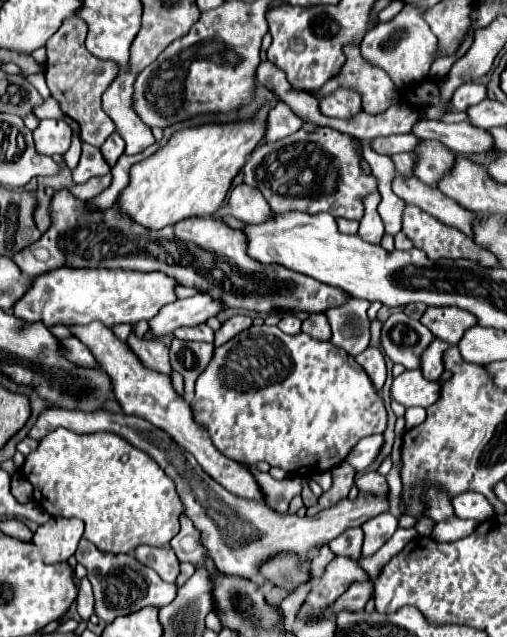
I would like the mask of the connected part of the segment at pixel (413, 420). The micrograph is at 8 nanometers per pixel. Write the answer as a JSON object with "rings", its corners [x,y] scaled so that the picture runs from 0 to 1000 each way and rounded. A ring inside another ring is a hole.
{"rings":[[[811,639],[811,642],[799,645],[799,673],[803,670],[819,670],[819,667],[826,667],[834,661],[838,661],[838,642]]]}

